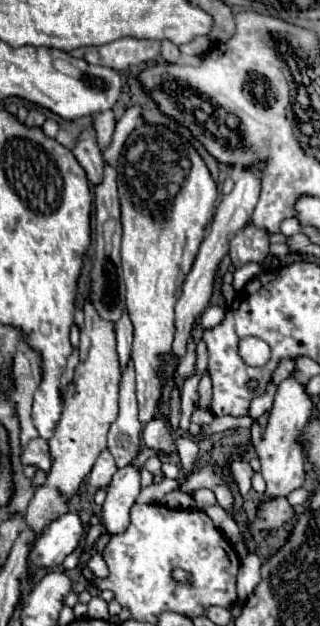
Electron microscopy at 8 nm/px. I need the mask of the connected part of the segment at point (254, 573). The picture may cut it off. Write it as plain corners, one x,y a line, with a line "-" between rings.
246,555
240,563
240,573
238,573
238,601
244,603
260,583
260,567
262,561
258,555

